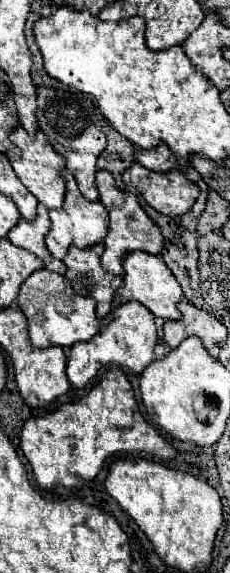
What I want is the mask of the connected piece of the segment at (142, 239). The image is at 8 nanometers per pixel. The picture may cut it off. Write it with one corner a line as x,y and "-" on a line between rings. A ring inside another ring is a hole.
107,170
97,172
97,190
99,190
99,200
109,212
109,232
105,236
105,252
101,254
101,264
107,272
113,274
123,274
123,260
127,254
133,250
145,250
151,254
161,254
163,250
163,234
161,228
145,214
145,210
139,206
137,196
125,194
117,188
113,176

